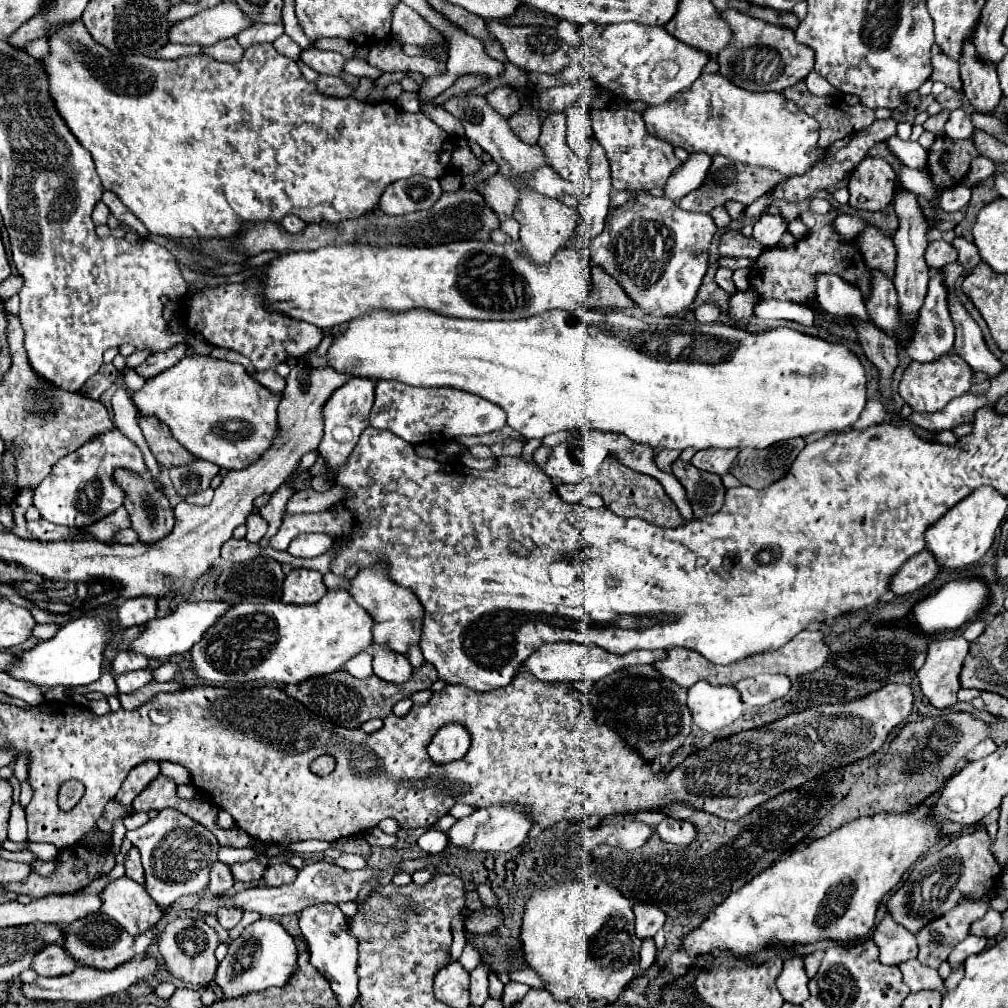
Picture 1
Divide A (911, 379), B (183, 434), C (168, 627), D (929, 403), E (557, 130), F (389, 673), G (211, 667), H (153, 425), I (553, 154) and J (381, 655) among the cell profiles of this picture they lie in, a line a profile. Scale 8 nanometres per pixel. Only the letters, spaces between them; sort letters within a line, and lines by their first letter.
A D
B
C
E I
F J
G
H

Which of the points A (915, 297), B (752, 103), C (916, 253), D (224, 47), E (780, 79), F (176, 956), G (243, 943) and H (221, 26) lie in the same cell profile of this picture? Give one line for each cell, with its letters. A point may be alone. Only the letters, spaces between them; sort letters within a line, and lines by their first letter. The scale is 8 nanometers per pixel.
A C
B
D
E
F
G
H

